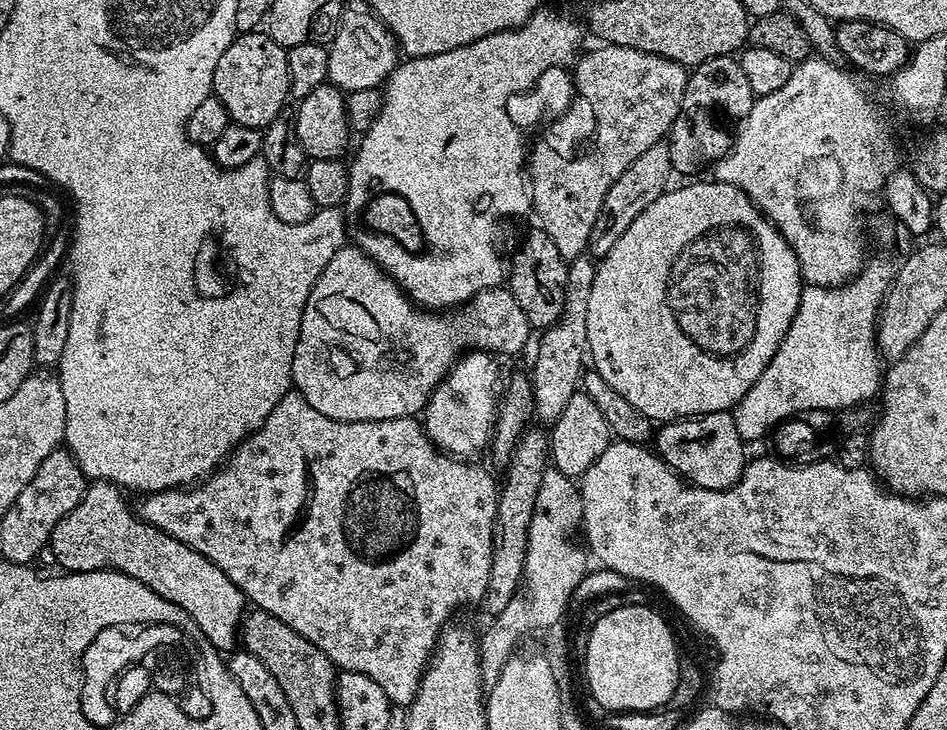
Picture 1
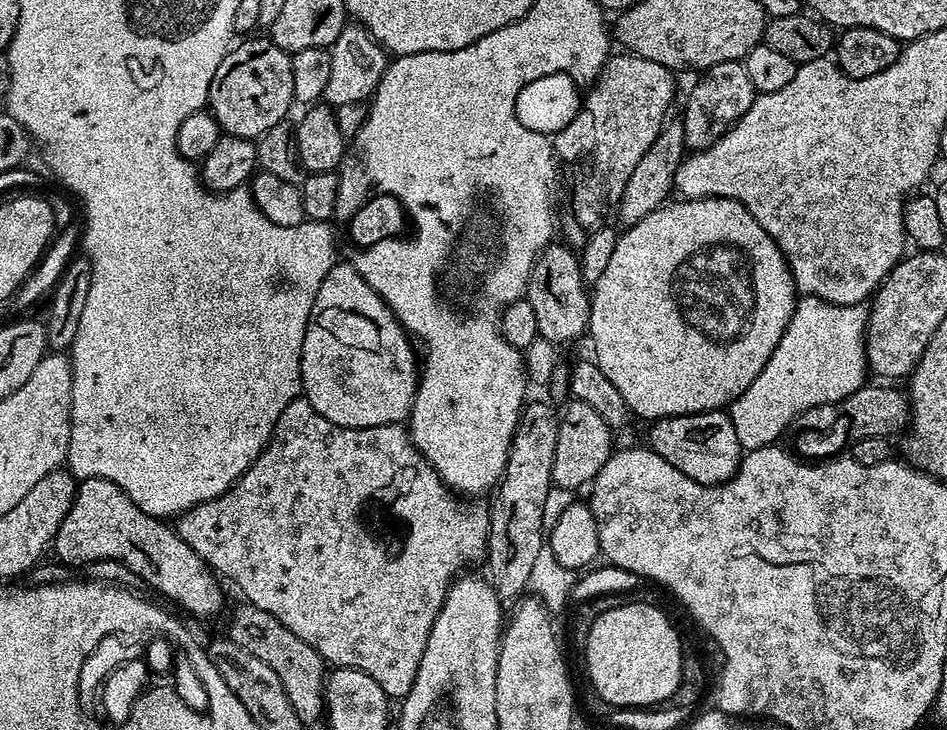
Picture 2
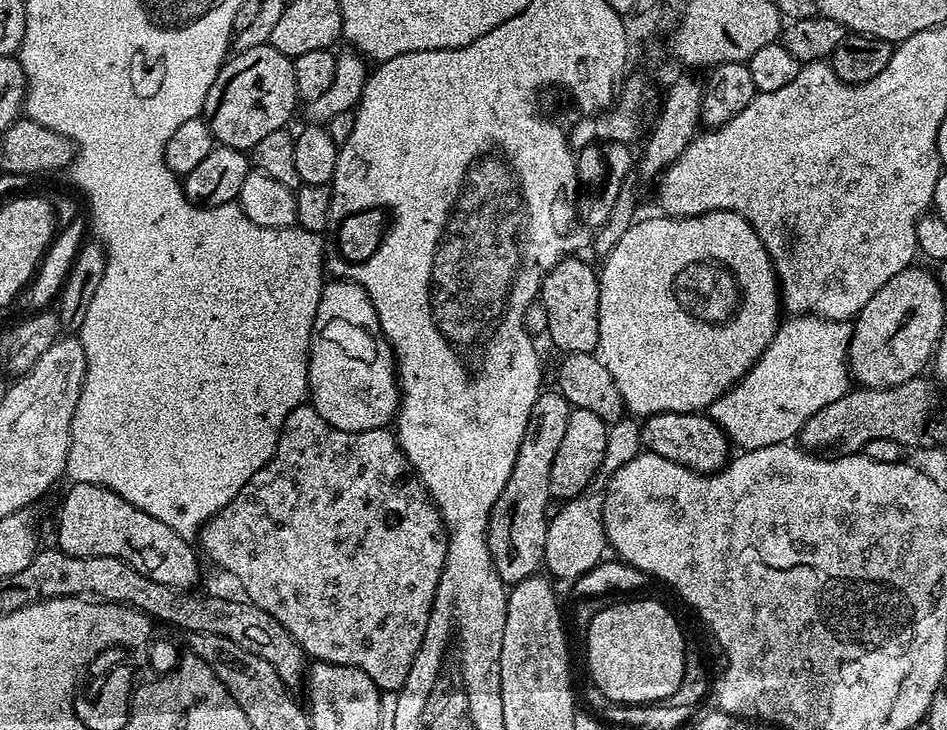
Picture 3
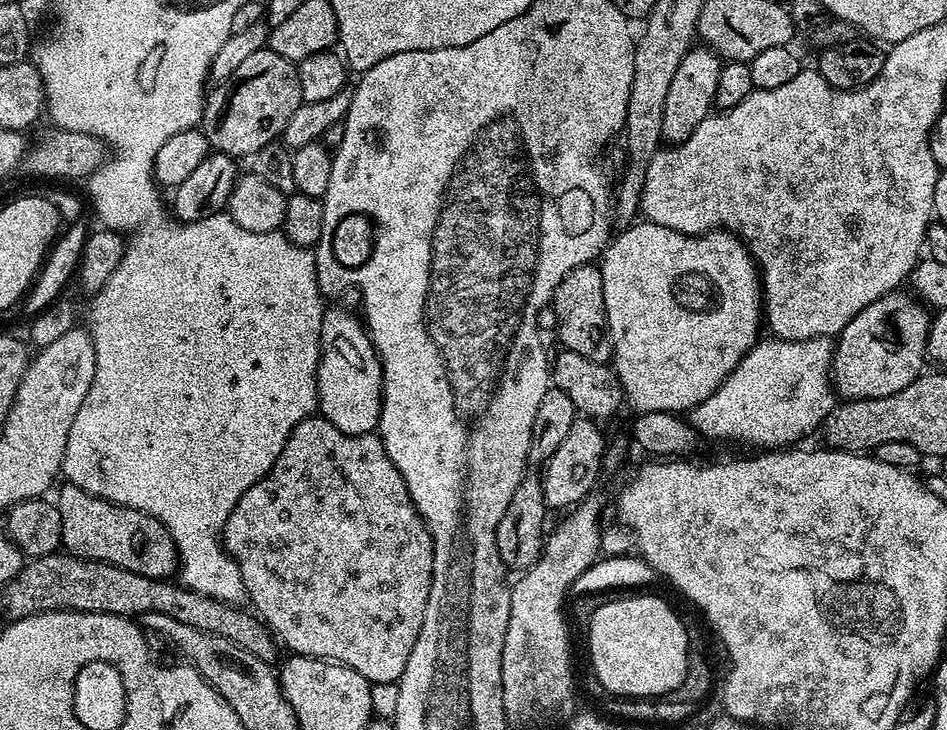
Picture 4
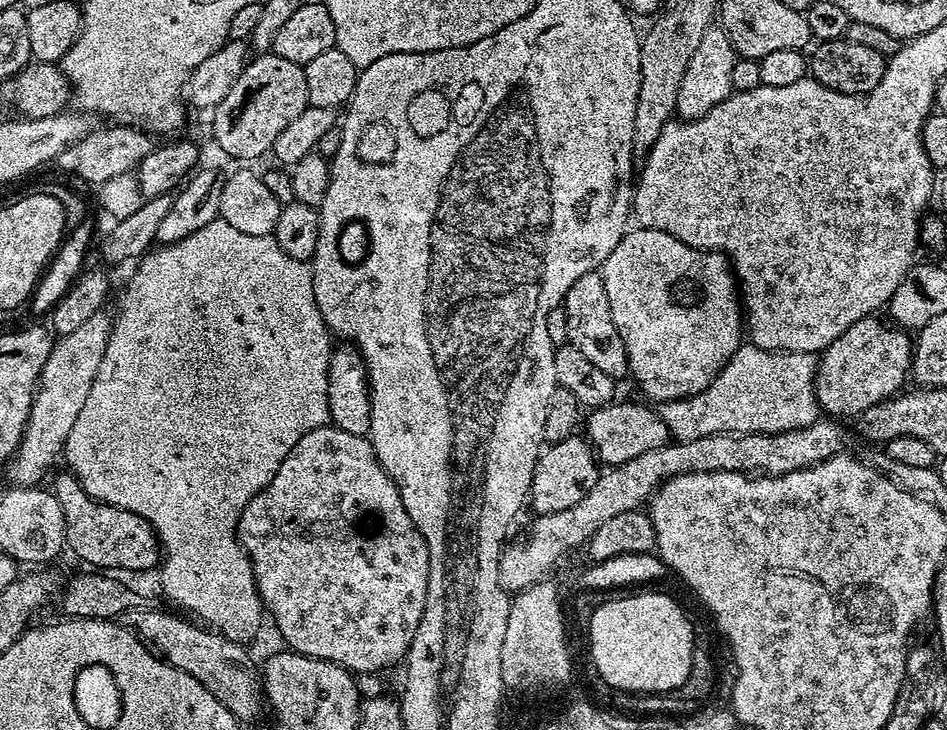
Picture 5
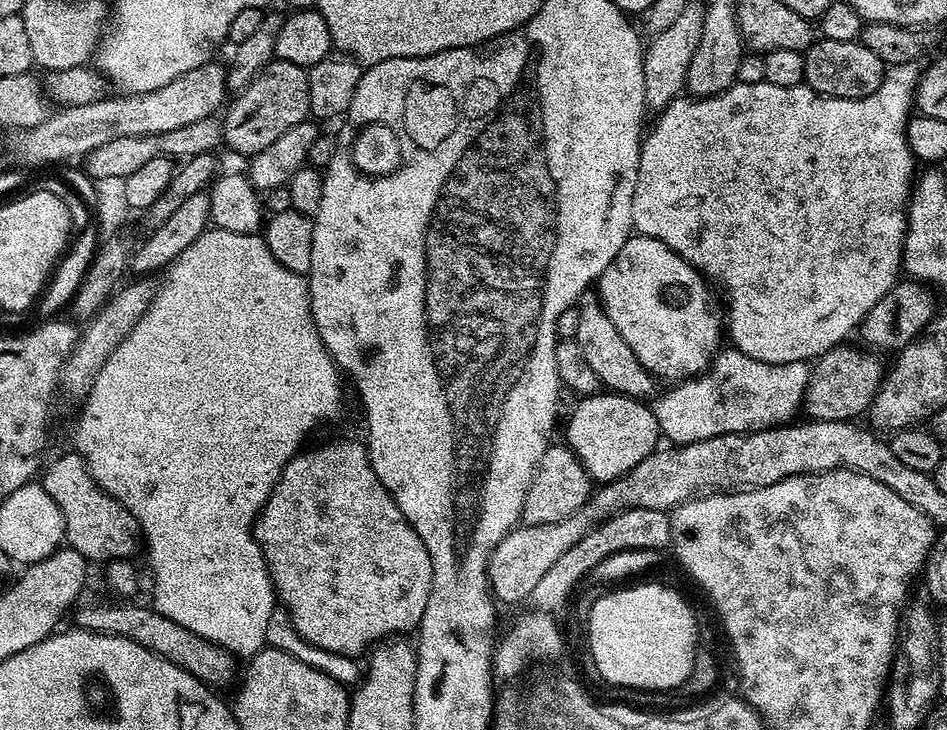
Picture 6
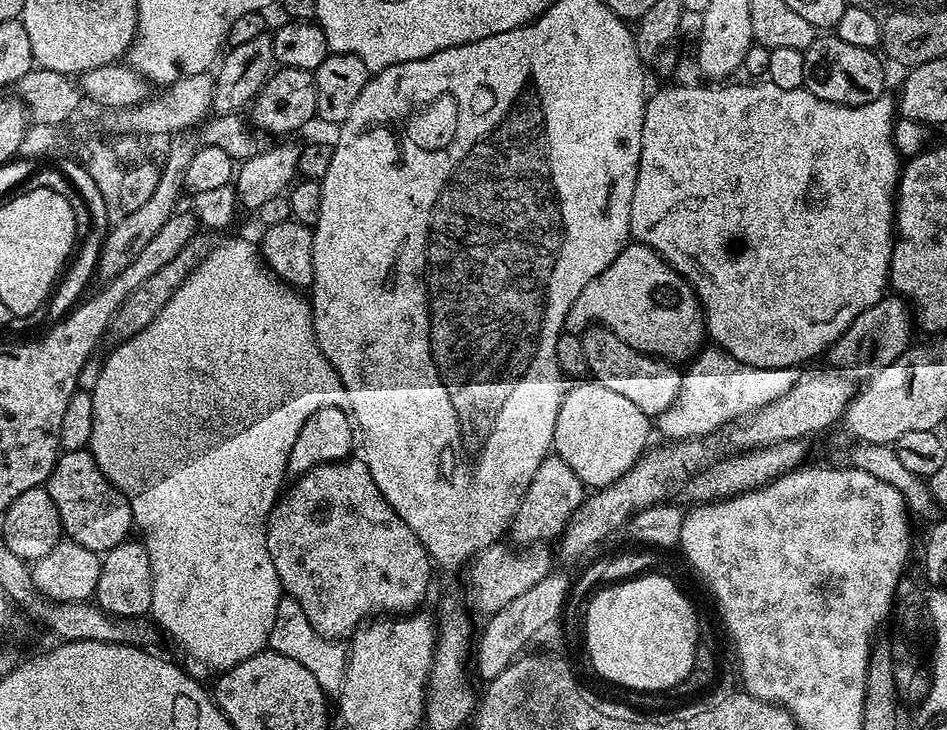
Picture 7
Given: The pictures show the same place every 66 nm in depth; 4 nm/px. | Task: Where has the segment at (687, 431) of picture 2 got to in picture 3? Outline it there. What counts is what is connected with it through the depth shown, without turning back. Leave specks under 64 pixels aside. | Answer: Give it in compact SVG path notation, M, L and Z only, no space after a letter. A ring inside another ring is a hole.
M663 412L647 417L640 425L641 442L649 452L658 454L662 458L670 458L670 462L678 462L695 472L719 472L730 459L730 441L728 435L712 421L711 416L699 412Z

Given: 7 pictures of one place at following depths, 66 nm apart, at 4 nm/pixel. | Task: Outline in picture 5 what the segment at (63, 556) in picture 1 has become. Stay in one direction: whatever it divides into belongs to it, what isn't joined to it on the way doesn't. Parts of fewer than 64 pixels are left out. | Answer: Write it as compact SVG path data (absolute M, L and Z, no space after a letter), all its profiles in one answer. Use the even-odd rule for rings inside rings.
M61 472L54 493L65 518L67 551L72 551L78 559L88 563L85 565L96 570L121 568L124 572L148 572L152 568L153 571L162 559L162 545L152 524L130 510L93 500L71 472Z

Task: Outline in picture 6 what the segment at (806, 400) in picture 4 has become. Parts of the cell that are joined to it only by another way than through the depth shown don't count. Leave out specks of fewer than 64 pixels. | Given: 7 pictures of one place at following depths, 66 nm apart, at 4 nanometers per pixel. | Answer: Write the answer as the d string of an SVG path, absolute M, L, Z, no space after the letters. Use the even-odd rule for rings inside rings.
M728 346L716 353L705 372L669 387L672 389L661 400L653 399L650 407L661 437L672 446L702 442L722 434L759 432L762 428L787 424L796 411L801 411L809 371L805 362L758 362L758 358L750 358Z

